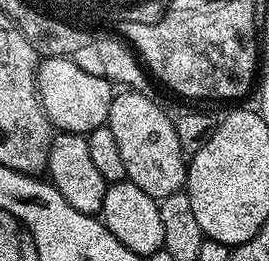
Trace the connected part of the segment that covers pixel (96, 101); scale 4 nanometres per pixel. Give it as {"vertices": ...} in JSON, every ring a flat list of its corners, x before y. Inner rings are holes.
{"vertices":[[47,56,38,65,38,97,46,117,55,129,88,134,103,127,110,119,112,85,96,74,88,74,76,62,62,56]]}

